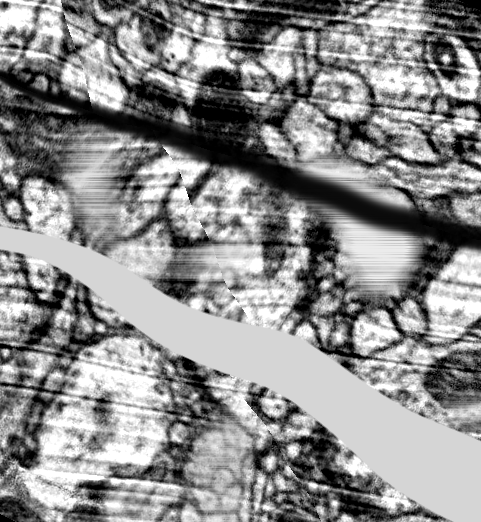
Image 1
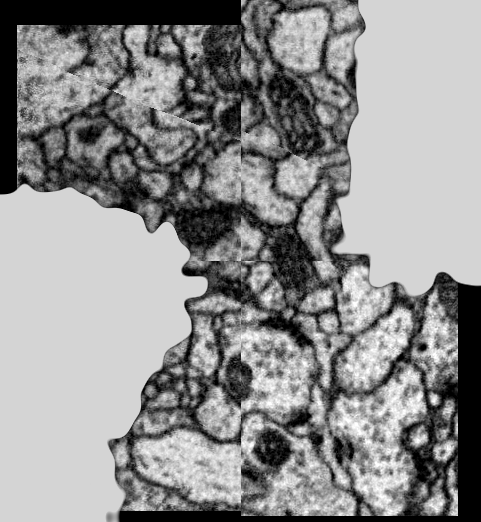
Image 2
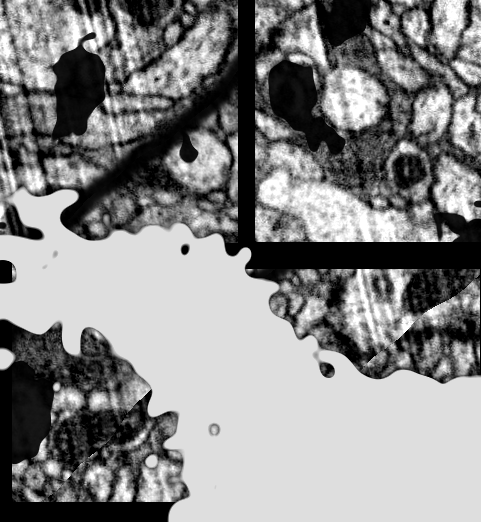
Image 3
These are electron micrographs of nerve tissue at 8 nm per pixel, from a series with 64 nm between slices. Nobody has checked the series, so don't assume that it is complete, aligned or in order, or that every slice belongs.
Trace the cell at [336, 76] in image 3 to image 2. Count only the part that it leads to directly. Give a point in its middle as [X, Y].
[363, 365]

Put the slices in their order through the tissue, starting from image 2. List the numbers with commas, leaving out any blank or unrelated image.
2, 1, 3

